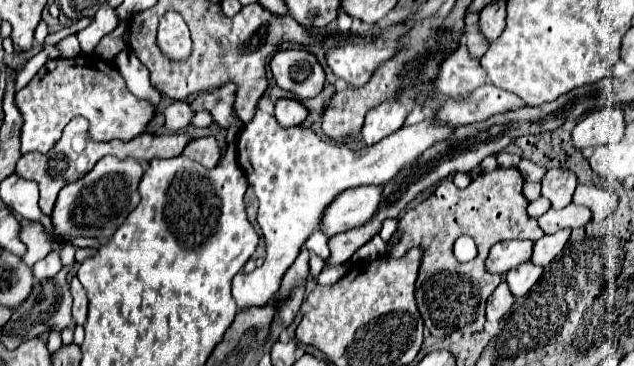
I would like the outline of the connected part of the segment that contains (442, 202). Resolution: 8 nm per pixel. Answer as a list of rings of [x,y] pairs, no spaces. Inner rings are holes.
[[[498,167],[490,173],[482,173],[472,179],[466,189],[458,189],[452,179],[444,179],[428,199],[408,209],[404,217],[398,219],[402,239],[392,247],[390,255],[402,257],[412,247],[424,249],[416,281],[416,303],[430,335],[446,337],[452,331],[470,331],[470,335],[482,331],[486,321],[486,301],[504,281],[504,275],[486,271],[490,247],[504,239],[538,241],[544,235],[536,219],[526,213],[528,201],[522,195],[522,185],[524,179],[516,167]],[[460,235],[470,235],[478,247],[476,259],[468,263],[458,263],[452,253],[452,245]]]

